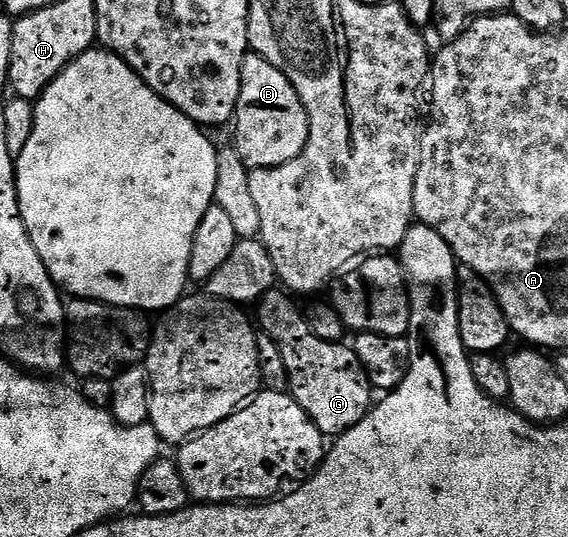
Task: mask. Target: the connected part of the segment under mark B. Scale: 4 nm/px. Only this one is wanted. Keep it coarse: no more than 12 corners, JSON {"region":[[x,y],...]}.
{"region":[[245,58],[235,126],[250,170],[292,166],[309,146],[293,78]]}

